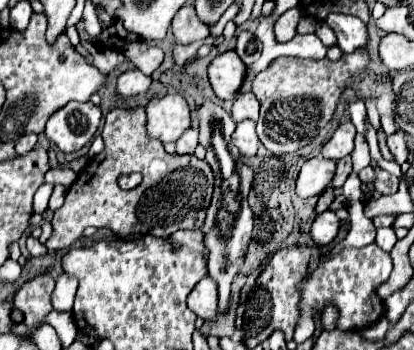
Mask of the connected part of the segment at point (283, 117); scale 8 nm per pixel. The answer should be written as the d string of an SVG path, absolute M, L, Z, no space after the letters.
M366 51L342 55L342 59L336 63L328 59L306 61L296 57L278 57L252 81L252 93L260 101L260 119L256 123L256 133L262 145L272 155L296 153L298 149L308 145L316 137L316 133L332 119L346 83L362 73L368 63L370 57Z

